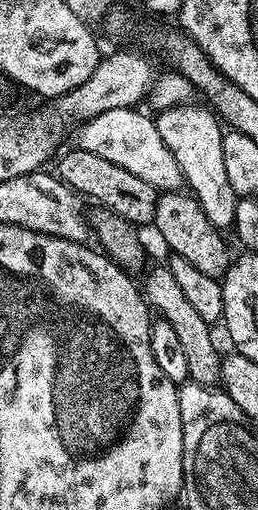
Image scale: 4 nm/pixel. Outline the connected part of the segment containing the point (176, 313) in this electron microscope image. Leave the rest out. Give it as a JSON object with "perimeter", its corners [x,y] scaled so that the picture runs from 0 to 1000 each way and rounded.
{"perimeter":[[[628,516],[601,524],[581,547],[558,557],[558,580],[601,608],[620,612],[624,627],[667,633],[682,641],[682,659],[698,663],[698,680],[713,688],[713,704],[729,712],[729,735],[748,753],[787,763],[829,763],[860,743],[864,694],[829,678],[829,661],[814,655],[818,631],[795,629],[705,576],[702,565],[667,541],[655,518]]]}

